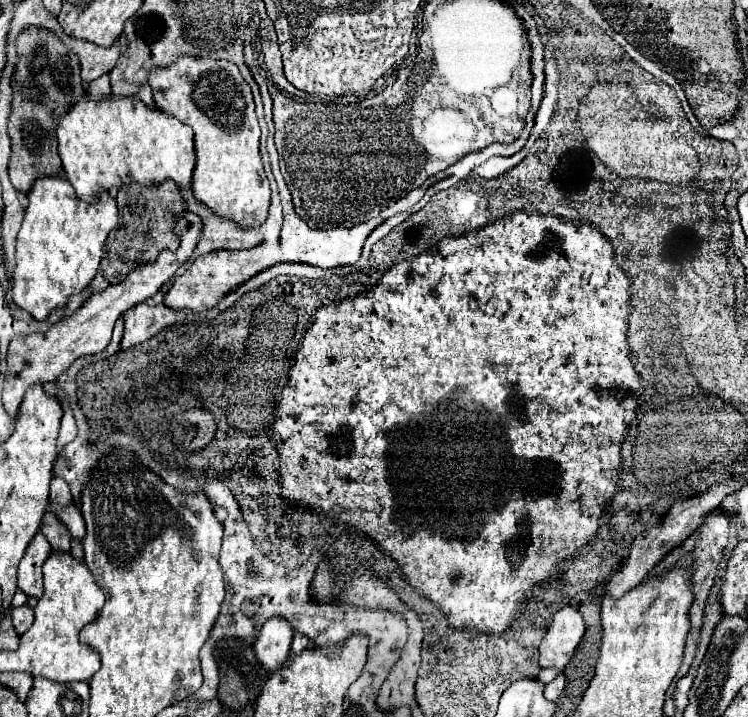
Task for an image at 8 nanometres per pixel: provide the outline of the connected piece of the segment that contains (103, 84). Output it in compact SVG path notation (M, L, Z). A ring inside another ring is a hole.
M104 74L98 79L92 81L88 87L88 94L90 93L91 99L99 101L111 94L111 85L109 74Z

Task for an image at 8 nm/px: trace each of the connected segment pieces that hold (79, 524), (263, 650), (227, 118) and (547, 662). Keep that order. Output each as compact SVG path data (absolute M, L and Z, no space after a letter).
M70 505L70 507L64 507L62 511L58 511L58 519L64 521L64 525L68 527L72 539L84 539L84 533L86 533L86 527L84 527L84 519L78 511L76 505Z
M268 619L264 623L260 637L254 643L254 651L268 673L282 669L282 665L286 663L292 635L294 631L290 631L290 625L284 619L272 619L272 621Z
M182 57L176 59L170 67L154 71L154 75L150 75L150 85L154 91L156 107L194 129L196 143L196 167L192 183L194 197L206 207L210 207L214 215L230 219L238 227L260 227L266 221L270 207L270 185L258 153L260 125L254 113L252 91L250 85L242 79L238 67L224 59Z
M570 605L562 607L554 615L554 619L542 639L540 667L554 667L558 671L564 671L566 665L570 663L578 643L584 637L584 629L586 629L586 625L584 625L584 619L578 613L578 609L574 609Z

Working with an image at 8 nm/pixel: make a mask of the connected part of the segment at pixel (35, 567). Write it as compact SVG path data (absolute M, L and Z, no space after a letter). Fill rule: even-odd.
M38 533L30 541L30 545L18 565L18 589L24 591L28 597L36 597L36 599L42 597L42 593L44 593L42 565L50 557L50 553L52 553L52 547L50 547L48 539L42 533Z

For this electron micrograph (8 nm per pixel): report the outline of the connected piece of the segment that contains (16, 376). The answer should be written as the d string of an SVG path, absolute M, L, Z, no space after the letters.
M184 211L176 219L174 233L180 239L180 247L176 251L162 251L156 259L156 263L146 263L136 267L124 281L110 285L106 291L92 295L72 317L62 319L56 323L48 333L32 333L28 337L16 337L12 339L8 347L8 369L6 369L6 379L4 379L4 409L8 411L10 417L18 411L22 397L28 387L36 383L50 383L54 381L60 373L70 367L70 363L82 355L92 355L100 353L112 337L112 327L114 321L130 307L138 305L140 301L152 297L174 273L176 269L194 253L194 247L198 245L200 233L202 233L202 223L198 215Z

